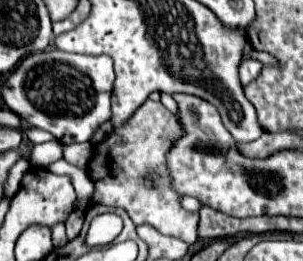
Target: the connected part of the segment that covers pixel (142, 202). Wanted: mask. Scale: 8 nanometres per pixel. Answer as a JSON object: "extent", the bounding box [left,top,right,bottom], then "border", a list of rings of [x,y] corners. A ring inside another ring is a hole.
{"extent":[88,100,198,244],"border":[[[146,100],[122,128],[114,128],[106,140],[94,146],[94,154],[88,164],[88,176],[94,182],[92,202],[106,206],[120,206],[130,214],[136,226],[148,224],[164,236],[180,238],[186,244],[194,244],[198,214],[186,212],[180,206],[182,196],[172,188],[170,170],[166,166],[166,154],[170,152],[172,144],[178,138],[182,138],[182,134],[184,128],[176,120],[176,116],[172,116],[162,106],[162,102]],[[102,148],[106,150],[108,158],[108,176],[100,174],[98,168],[100,166],[98,154]]]}

